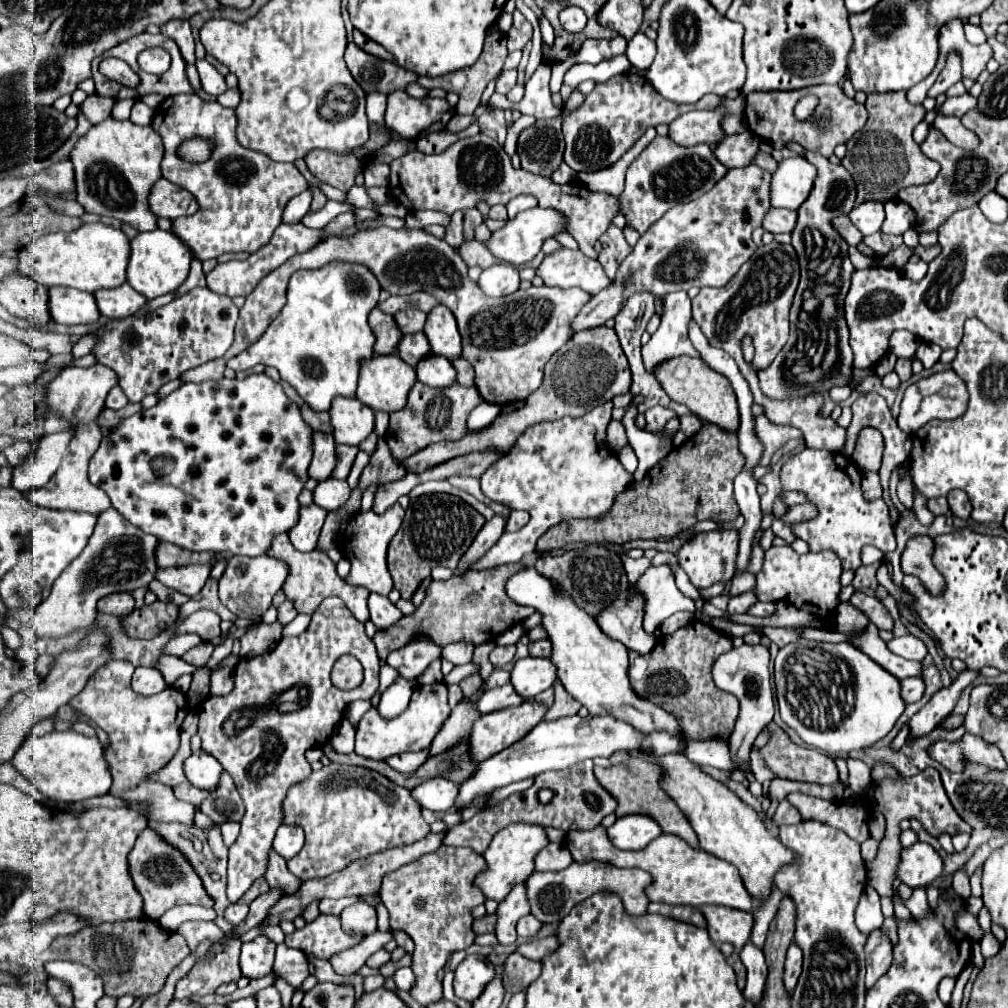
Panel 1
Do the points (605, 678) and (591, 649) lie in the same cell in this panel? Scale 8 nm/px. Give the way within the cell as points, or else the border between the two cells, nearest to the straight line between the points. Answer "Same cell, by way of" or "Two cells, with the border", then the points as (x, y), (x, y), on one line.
Same cell, by way of (596, 666)

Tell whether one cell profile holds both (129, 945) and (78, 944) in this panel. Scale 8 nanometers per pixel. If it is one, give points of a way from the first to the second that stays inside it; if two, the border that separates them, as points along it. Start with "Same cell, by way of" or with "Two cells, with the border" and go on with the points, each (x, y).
Same cell, by way of (104, 939)

